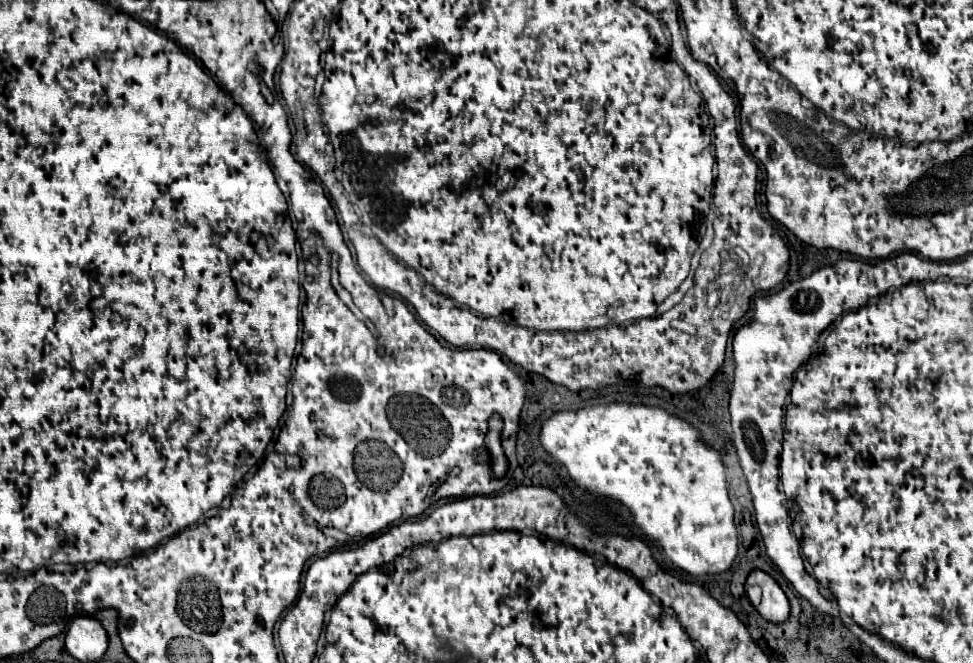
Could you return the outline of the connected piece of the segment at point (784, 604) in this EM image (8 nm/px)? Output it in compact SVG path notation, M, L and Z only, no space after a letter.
M754 570L748 576L746 586L760 586L762 588L762 602L758 606L758 612L764 620L774 622L774 624L788 620L788 616L790 616L788 598L772 576L768 576L762 570Z

